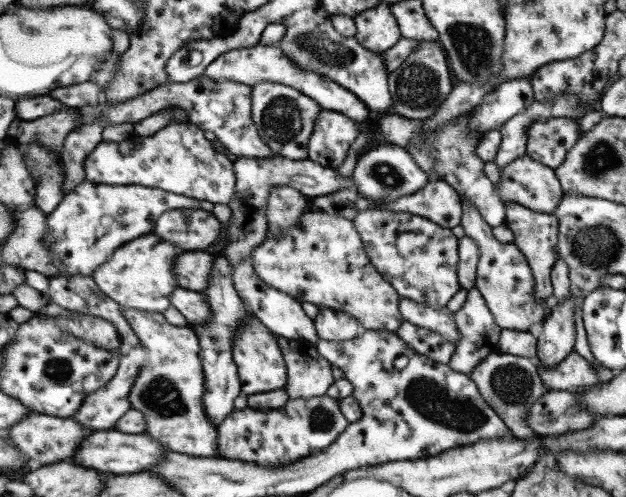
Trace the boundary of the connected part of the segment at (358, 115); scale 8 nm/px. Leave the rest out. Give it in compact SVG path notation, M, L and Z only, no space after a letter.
M258 43L255 46L231 49L228 52L221 53L203 69L202 73L211 80L233 80L248 87L257 82L271 82L288 86L315 100L323 110L338 112L356 123L360 122L364 126L367 125L372 113L364 102L361 102L352 92L349 92L346 88L341 88L326 76L312 70L302 70L302 68L297 68L297 65L281 52L277 43L272 45Z

